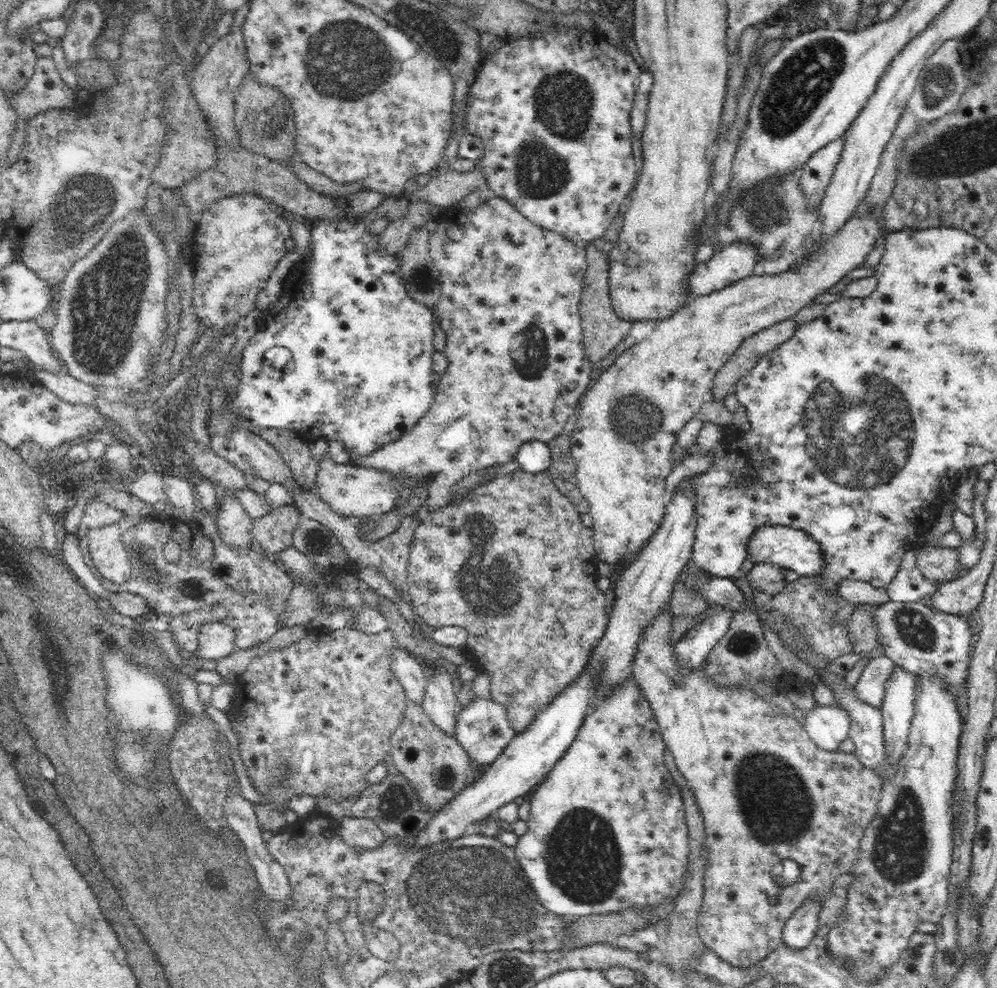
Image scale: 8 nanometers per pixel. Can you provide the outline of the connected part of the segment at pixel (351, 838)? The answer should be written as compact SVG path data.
M344 816L338 826L338 834L344 838L348 846L362 848L362 850L376 850L384 844L384 832L378 828L378 824L370 818L354 818Z

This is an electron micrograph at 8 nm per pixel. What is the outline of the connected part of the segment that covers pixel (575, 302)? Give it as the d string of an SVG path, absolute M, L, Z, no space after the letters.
M490 198L486 204L480 204L474 210L466 210L466 212L460 210L460 208L448 210L448 212L442 214L438 224L440 224L438 230L434 234L430 234L430 246L428 248L430 248L430 260L442 276L442 298L438 302L436 314L438 314L438 322L440 322L442 330L446 332L444 354L448 358L448 372L442 376L442 380L438 384L438 392L434 396L430 412L426 412L426 416L416 424L416 428L412 432L404 434L394 444L386 444L382 450L374 452L372 456L358 458L358 460L352 462L356 466L364 466L364 468L386 470L386 472L392 472L394 476L406 474L412 480L416 480L420 476L436 476L436 478L432 478L432 484L428 486L428 490L430 490L428 504L432 506L430 512L452 504L454 496L450 496L450 488L458 480L462 480L470 474L476 474L478 470L516 460L518 448L526 442L542 440L542 442L550 444L550 440L560 436L564 432L566 420L578 408L582 394L590 388L590 374L592 374L592 362L586 356L584 328L582 328L582 316L580 316L580 298L582 298L582 288L586 284L586 272L588 272L586 244L566 240L566 236L560 236L558 232L552 232L552 230L546 230L538 224L532 224L526 216L522 216L522 212L518 212L508 200L502 200L502 198Z

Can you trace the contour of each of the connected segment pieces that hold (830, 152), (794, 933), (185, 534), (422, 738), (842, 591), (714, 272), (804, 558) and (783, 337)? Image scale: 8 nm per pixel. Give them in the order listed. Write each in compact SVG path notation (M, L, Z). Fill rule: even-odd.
M832 140L830 144L826 144L824 148L820 148L818 152L814 152L814 156L810 156L810 160L800 168L800 184L804 188L806 200L810 202L810 206L814 204L822 204L822 198L826 194L826 186L830 184L836 166L840 162L842 156L842 140Z
M808 898L792 918L788 918L784 926L784 944L792 950L804 950L810 946L812 938L818 932L818 912L820 904L816 902L818 898Z
M90 496L90 502L84 506L84 514L80 518L76 536L78 536L78 546L82 552L82 558L86 562L86 566L94 572L94 576L104 584L104 588L108 588L112 594L122 594L122 592L132 592L132 594L146 594L148 600L152 602L152 610L154 612L164 612L164 614L188 614L194 612L198 608L210 608L216 602L222 602L228 610L228 618L222 620L226 624L232 624L236 628L236 648L238 650L248 650L254 646L260 646L262 642L270 640L278 630L278 618L272 614L270 610L270 602L266 596L262 594L236 594L232 588L226 586L224 580L216 580L214 574L210 572L212 560L210 556L214 554L214 544L210 540L206 540L202 528L198 522L184 522L180 518L150 518L150 522L132 526L128 532L124 532L124 550L128 550L130 554L130 564L132 564L132 578L122 584L122 586L110 586L110 582L102 576L102 572L98 570L98 566L94 564L92 556L90 556L90 548L88 548L88 530L90 528L98 528L100 524L110 524L116 522L122 516L118 510L108 508L108 504L104 502L96 502L98 496ZM100 512L108 512L108 516L100 516ZM98 518L98 522L96 522ZM168 542L176 542L180 544L180 558L176 562L168 562L164 558L164 546Z
M414 702L406 704L402 720L392 732L390 756L394 758L394 766L416 788L420 802L430 808L432 814L444 810L450 800L454 800L454 796L460 796L460 792L470 786L470 782L466 782L468 774L474 774L474 770L480 766L480 762L472 760L466 754L466 750L454 740L454 736L448 736L442 728L438 728L424 712L424 708Z
M842 580L838 584L838 594L844 604L852 602L854 606L862 604L886 604L890 600L886 588L876 588L864 580Z
M732 242L720 254L714 254L708 264L700 264L688 278L688 290L696 296L718 292L750 274L758 274L760 260L752 244Z
M762 526L750 540L750 558L758 564L778 564L782 568L792 568L800 576L818 576L824 568L822 546L804 530L790 526Z
M782 320L778 324L772 324L770 328L764 328L762 332L756 332L754 336L746 338L742 342L742 346L732 354L732 358L718 370L718 376L714 378L714 386L710 390L710 404L720 400L720 404L724 404L726 394L730 394L732 386L746 376L756 362L766 356L770 350L778 348L780 344L788 342L798 330L796 320Z

